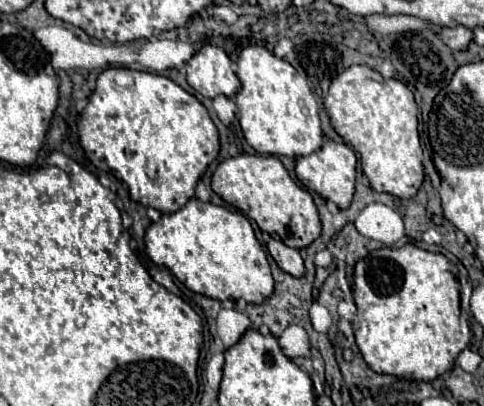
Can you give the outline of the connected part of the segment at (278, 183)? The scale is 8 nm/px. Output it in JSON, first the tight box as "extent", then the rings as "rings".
{"extent":[211,154,321,250],"rings":[[[239,154],[227,158],[213,172],[211,186],[217,196],[253,220],[263,232],[295,250],[307,248],[321,236],[321,222],[311,194],[289,176],[277,156]]]}

